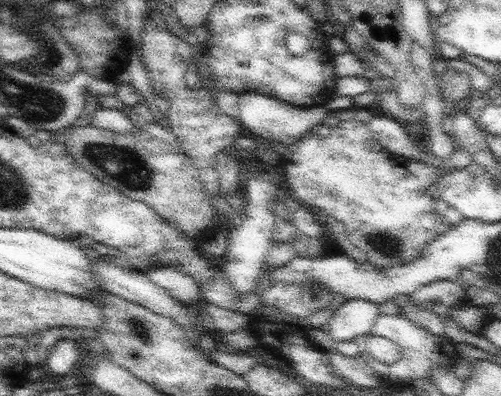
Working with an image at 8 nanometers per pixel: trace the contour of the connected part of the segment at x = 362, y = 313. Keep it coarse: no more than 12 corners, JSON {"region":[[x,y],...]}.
{"region":[[370,300],[339,301],[329,319],[336,343],[370,333],[381,314]]}

